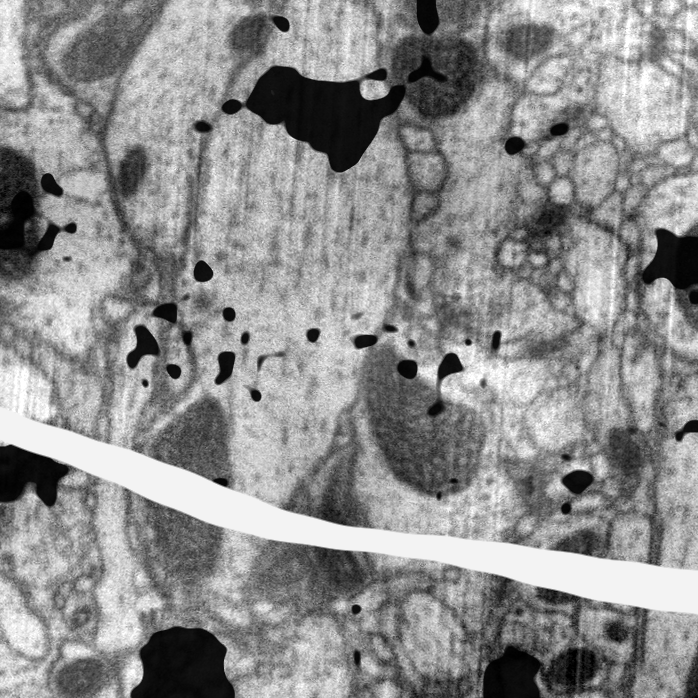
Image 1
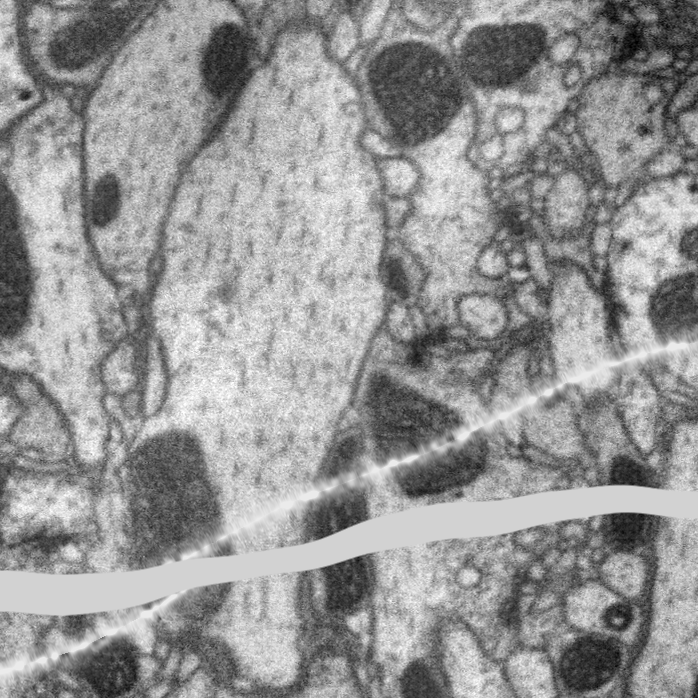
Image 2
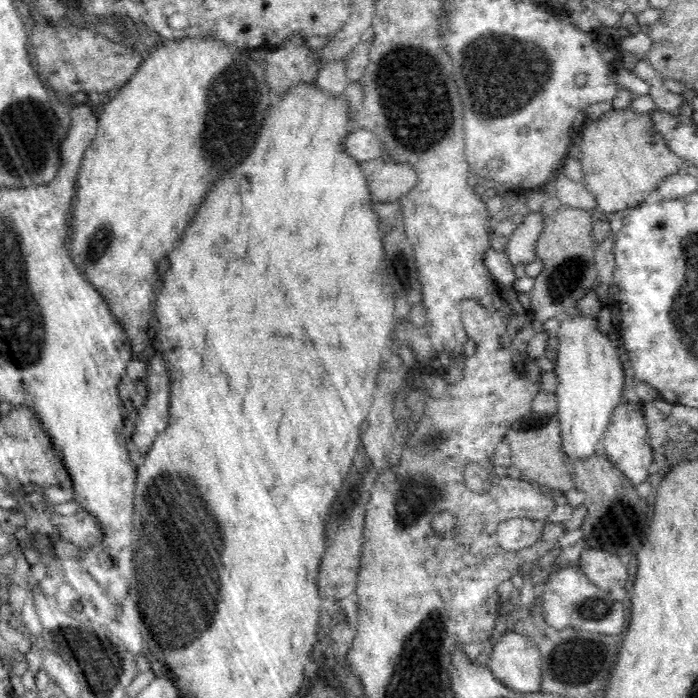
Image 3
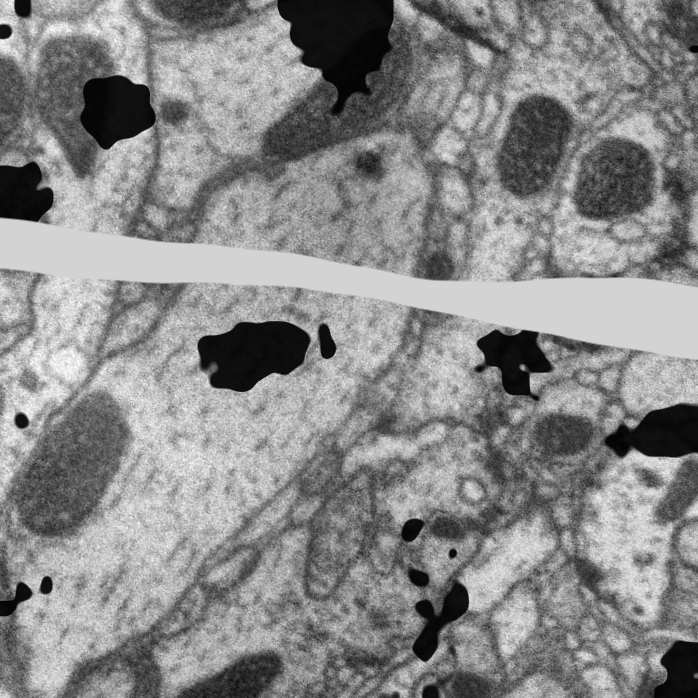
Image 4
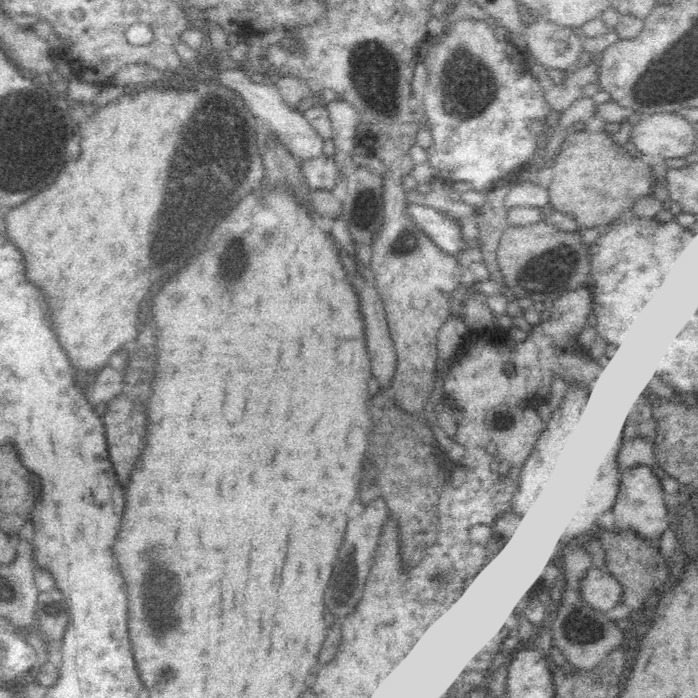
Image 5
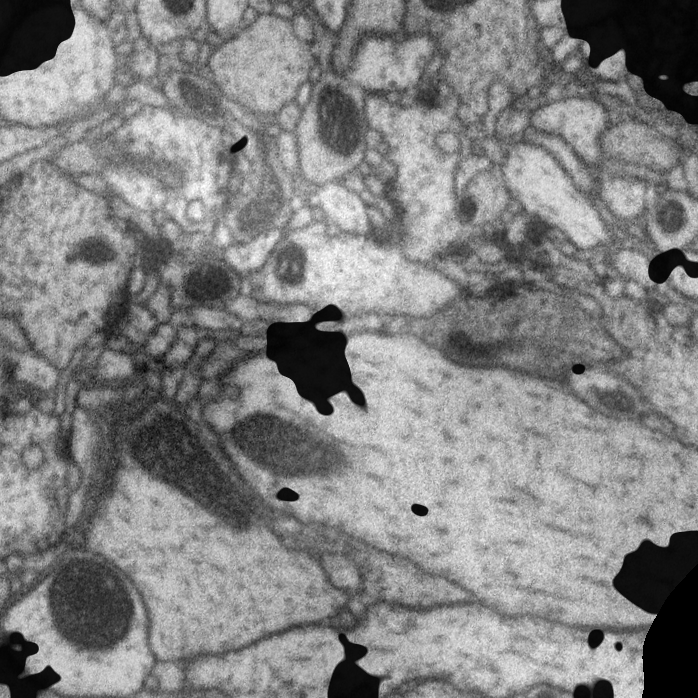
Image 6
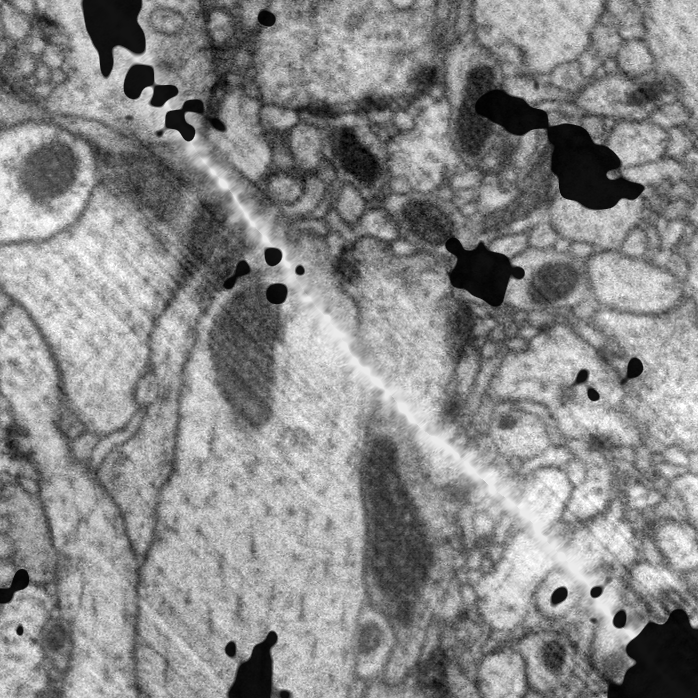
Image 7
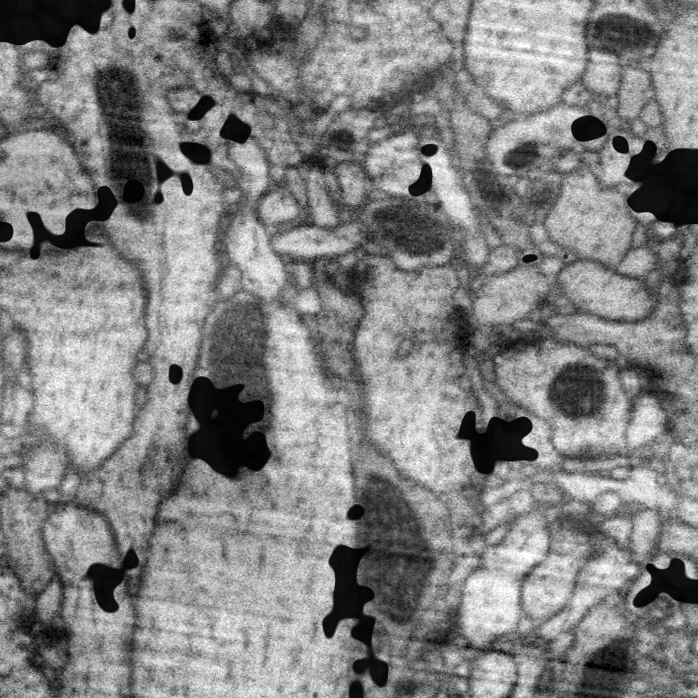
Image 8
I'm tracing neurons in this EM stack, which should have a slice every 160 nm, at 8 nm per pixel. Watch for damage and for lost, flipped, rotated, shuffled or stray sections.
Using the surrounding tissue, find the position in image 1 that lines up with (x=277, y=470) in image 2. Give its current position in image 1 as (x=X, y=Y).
(x=292, y=461)

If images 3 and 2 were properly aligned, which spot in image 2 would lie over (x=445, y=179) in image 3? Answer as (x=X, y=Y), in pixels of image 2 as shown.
(x=435, y=173)

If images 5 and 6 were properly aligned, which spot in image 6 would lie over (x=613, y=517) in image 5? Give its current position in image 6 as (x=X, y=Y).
(x=558, y=146)

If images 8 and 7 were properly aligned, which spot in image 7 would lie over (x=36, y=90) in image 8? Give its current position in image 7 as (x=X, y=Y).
(x=42, y=97)

